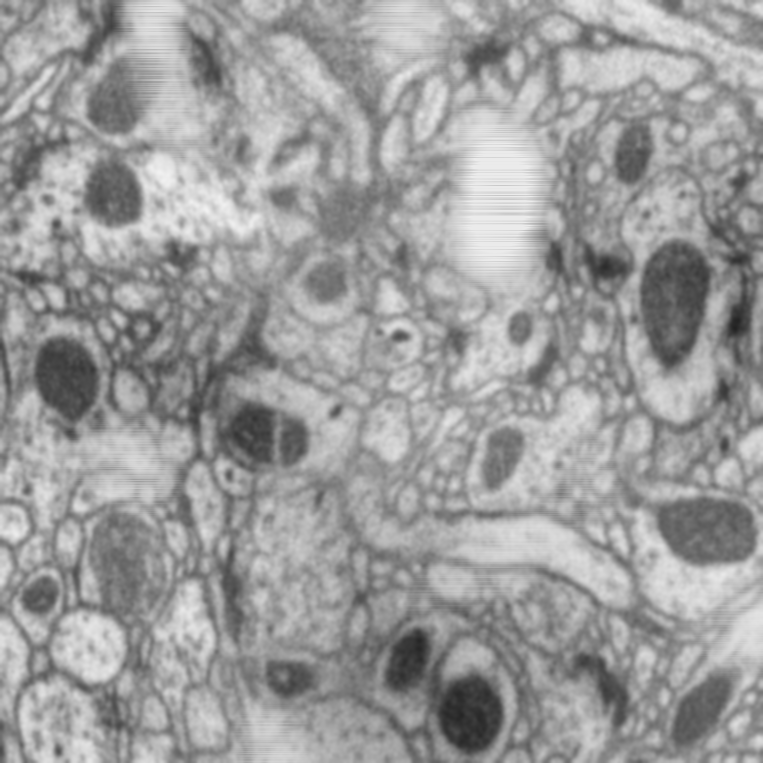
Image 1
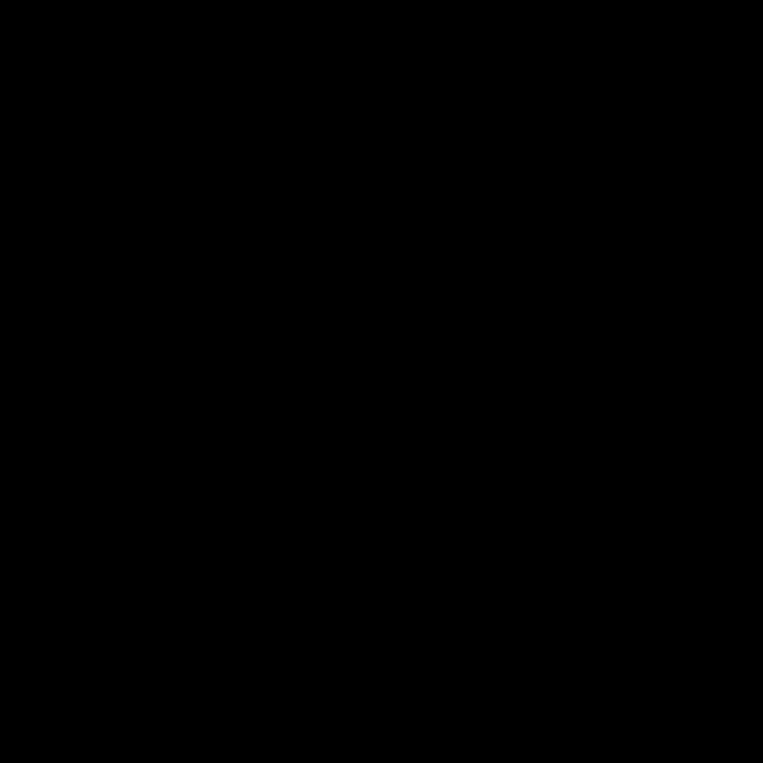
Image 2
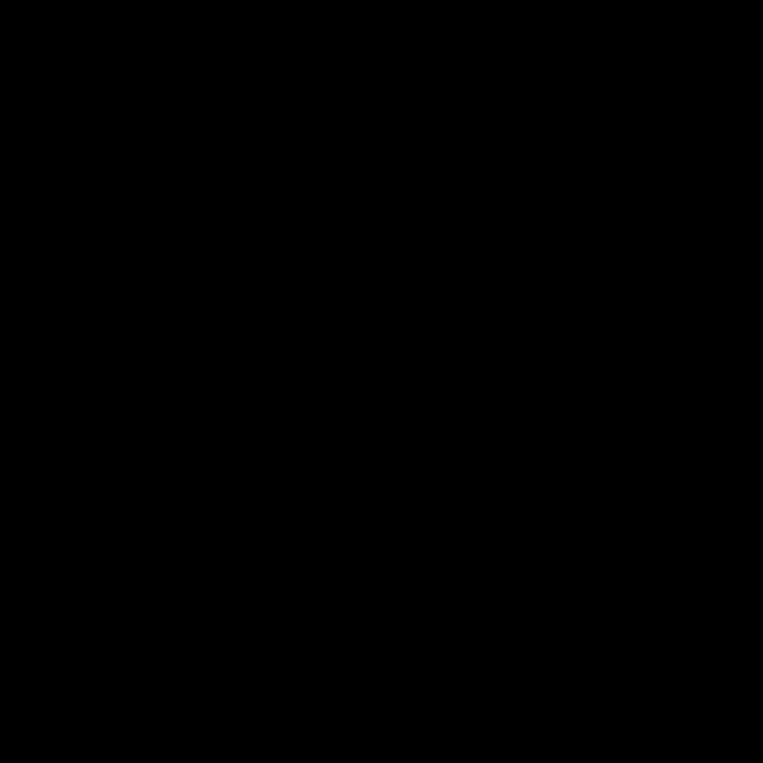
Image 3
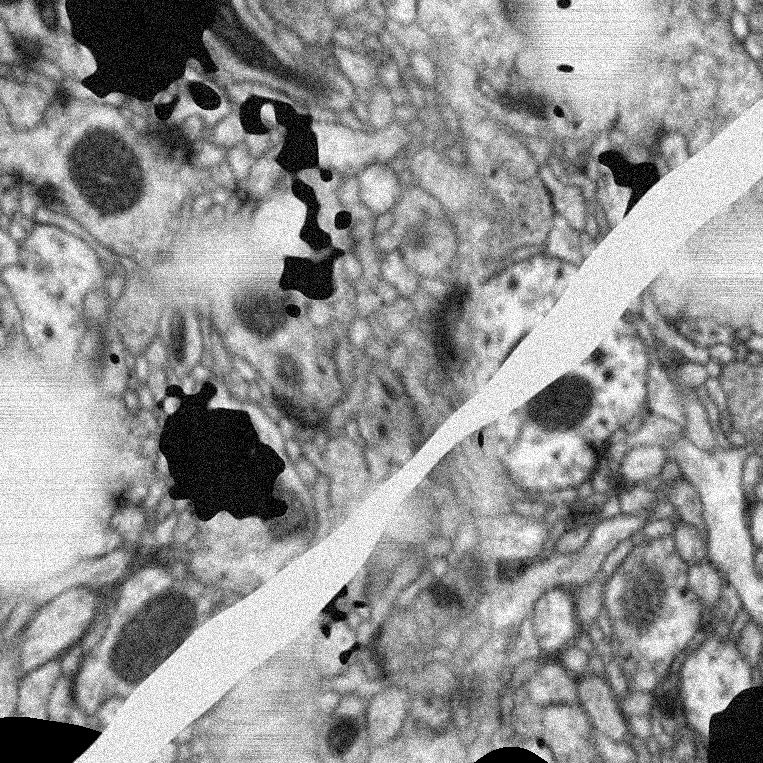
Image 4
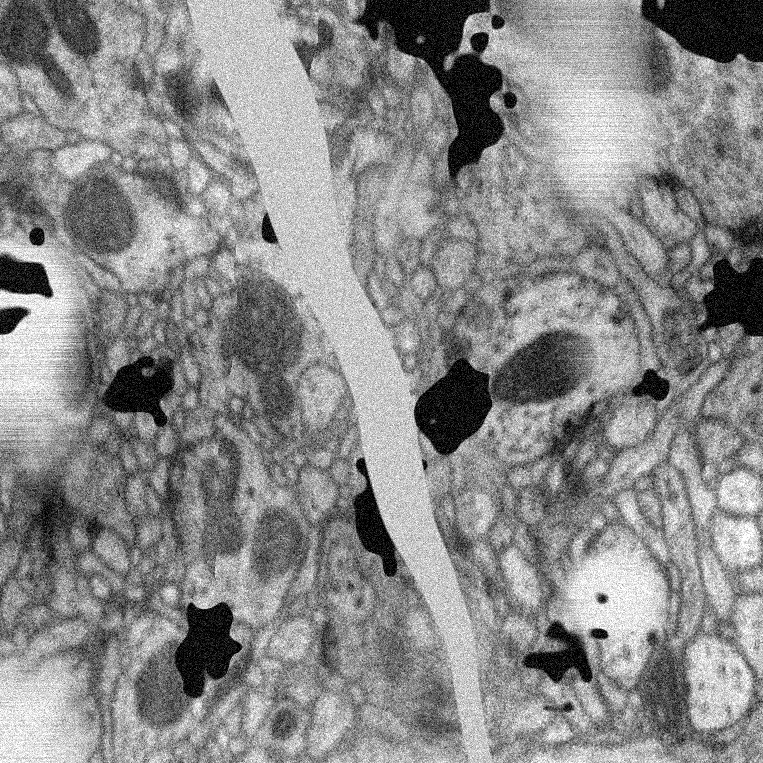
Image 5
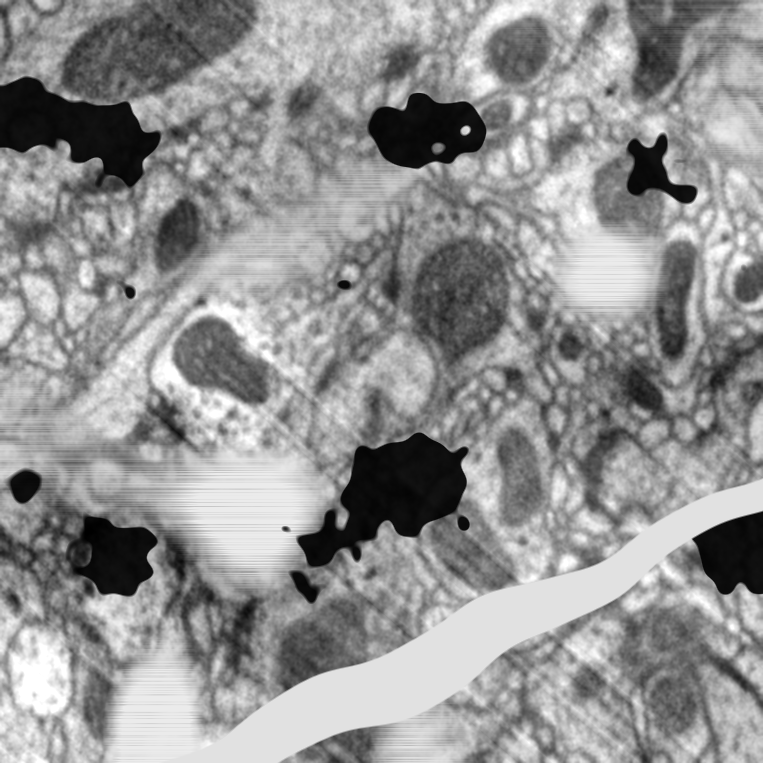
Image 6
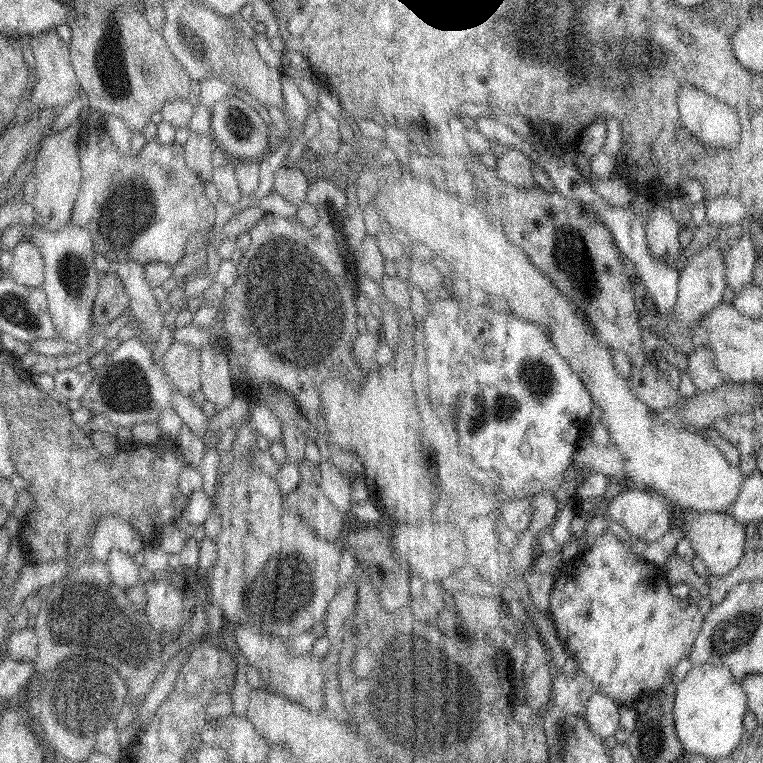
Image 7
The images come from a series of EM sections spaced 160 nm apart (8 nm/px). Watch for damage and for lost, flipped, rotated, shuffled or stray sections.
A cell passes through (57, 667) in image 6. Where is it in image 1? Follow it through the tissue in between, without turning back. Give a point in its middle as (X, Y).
(89, 645)

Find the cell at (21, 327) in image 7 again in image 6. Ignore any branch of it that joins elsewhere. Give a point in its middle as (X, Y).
(750, 283)

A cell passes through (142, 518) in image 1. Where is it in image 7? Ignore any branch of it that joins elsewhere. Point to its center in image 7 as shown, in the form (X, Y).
(613, 613)

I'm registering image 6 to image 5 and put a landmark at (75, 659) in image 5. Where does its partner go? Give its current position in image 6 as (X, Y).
(680, 639)

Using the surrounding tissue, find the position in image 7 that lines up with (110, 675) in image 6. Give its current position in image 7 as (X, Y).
(636, 703)

